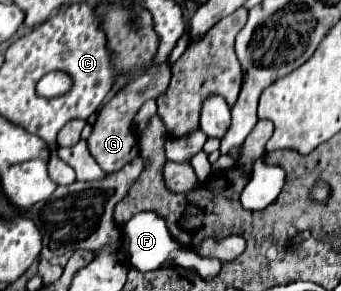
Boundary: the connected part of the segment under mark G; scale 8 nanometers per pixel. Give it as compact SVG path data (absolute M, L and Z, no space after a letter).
M164 62L160 66L152 66L144 74L132 76L132 82L124 90L120 90L98 112L98 118L92 126L92 134L88 138L88 150L90 150L92 158L100 164L100 168L104 172L118 172L130 160L134 160L138 156L140 148L138 148L138 138L136 138L136 132L134 132L134 116L146 100L158 98L168 88L168 84L170 84L170 66L168 66L168 62Z

